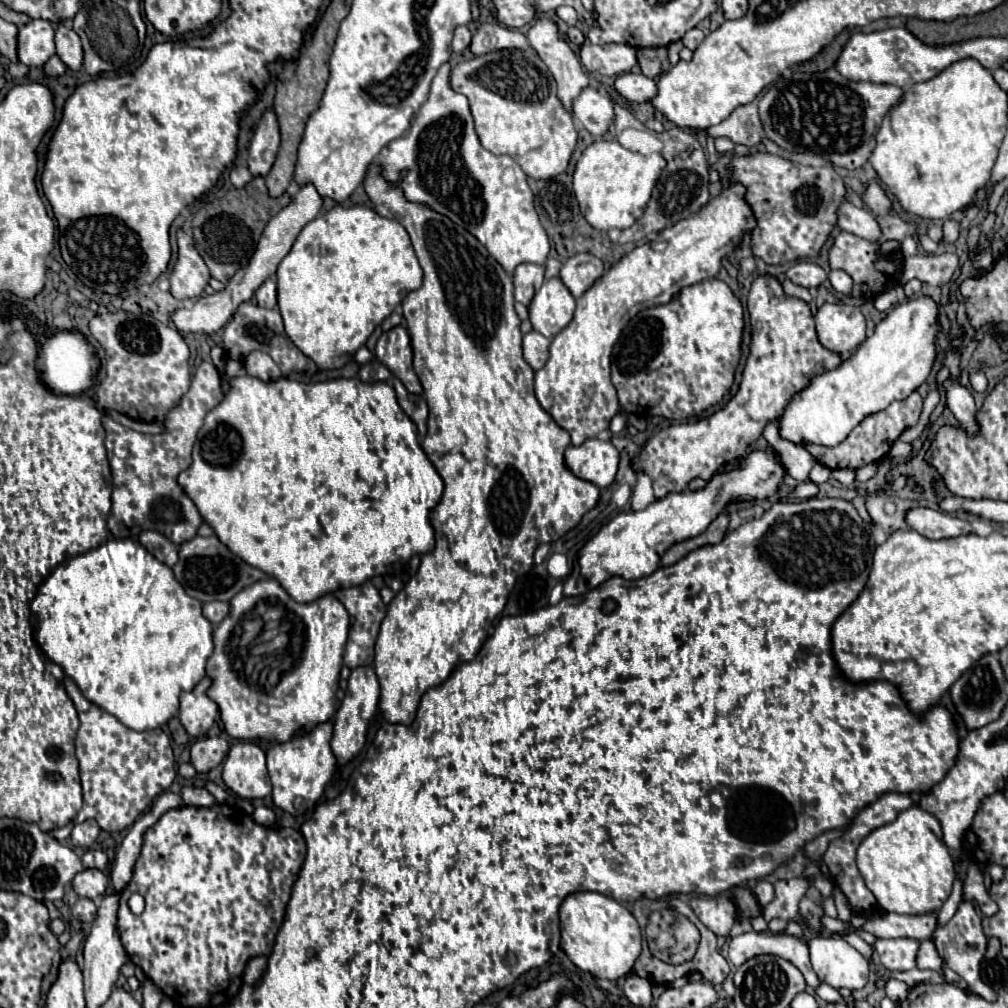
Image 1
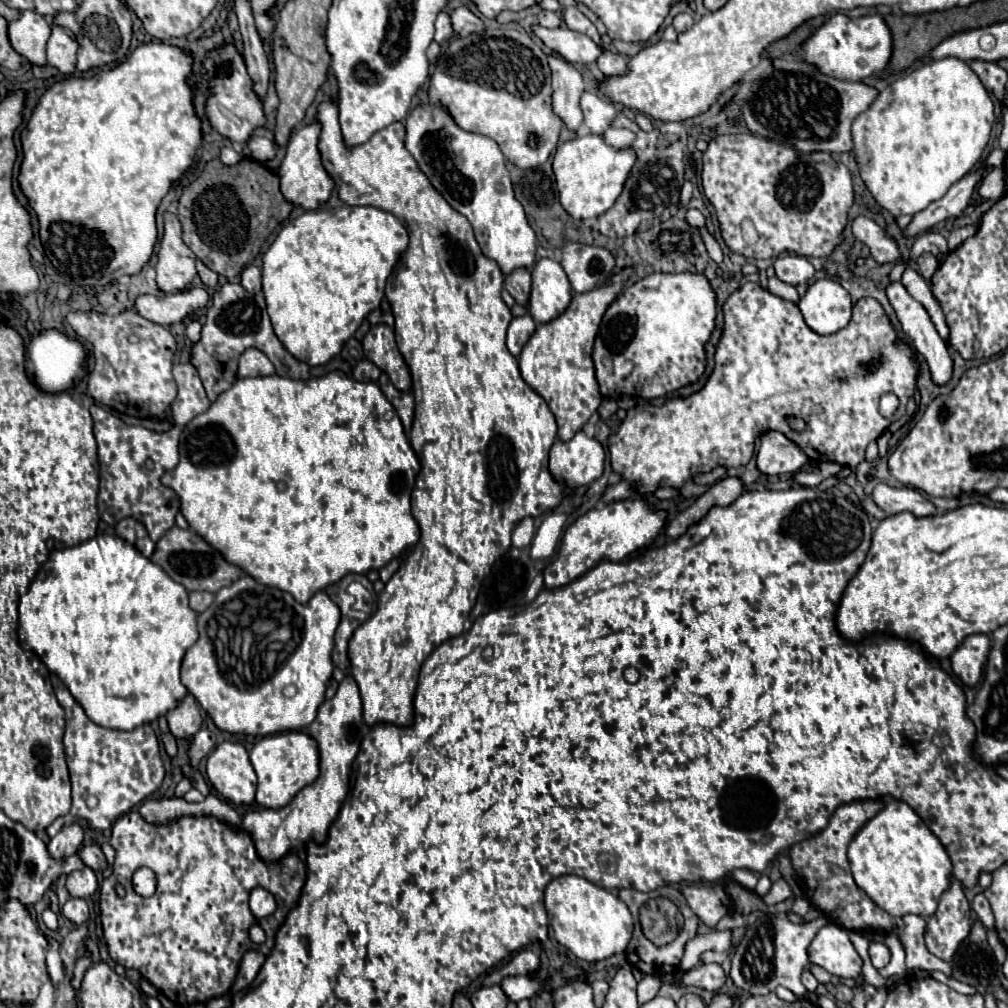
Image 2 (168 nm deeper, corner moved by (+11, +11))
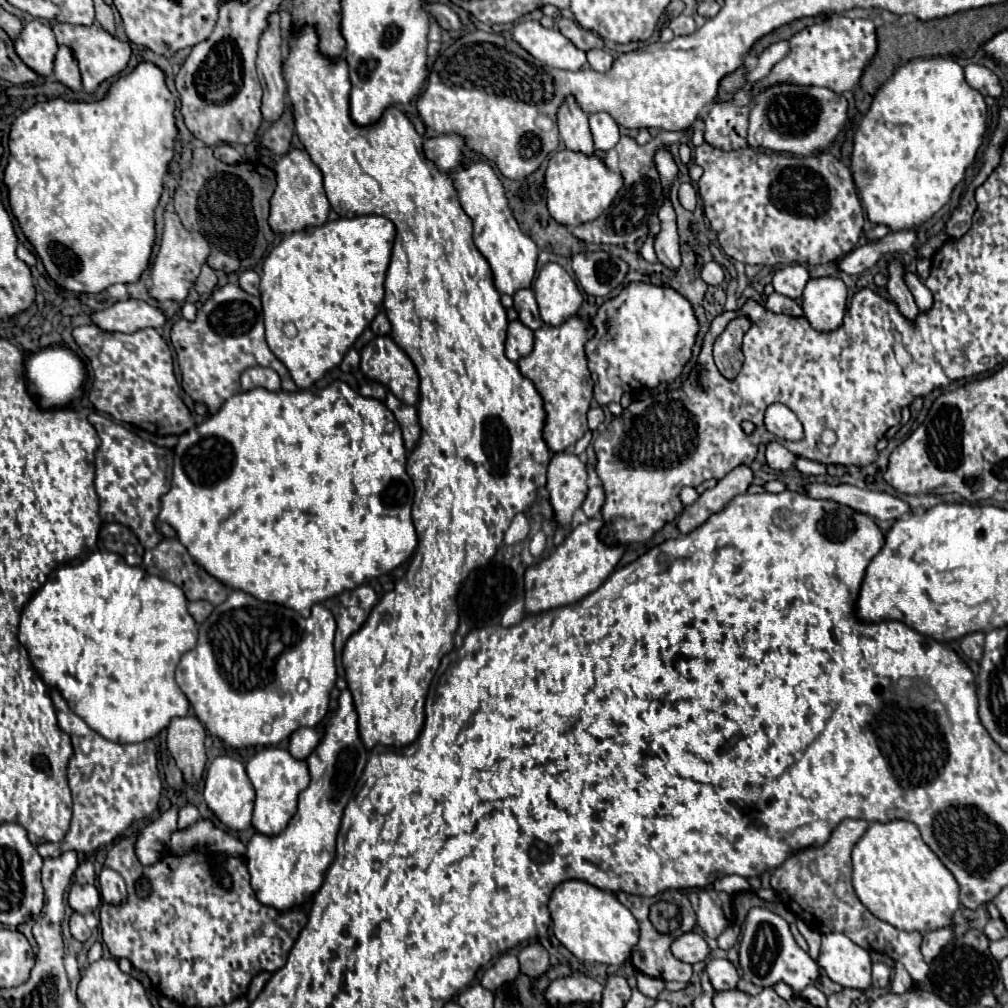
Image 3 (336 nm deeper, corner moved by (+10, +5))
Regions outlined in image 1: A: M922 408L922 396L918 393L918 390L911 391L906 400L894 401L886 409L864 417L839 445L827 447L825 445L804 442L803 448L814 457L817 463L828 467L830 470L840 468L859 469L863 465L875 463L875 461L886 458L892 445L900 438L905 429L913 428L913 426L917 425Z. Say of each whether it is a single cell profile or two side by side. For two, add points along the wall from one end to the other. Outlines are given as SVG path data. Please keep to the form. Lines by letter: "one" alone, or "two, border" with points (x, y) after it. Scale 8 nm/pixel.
A: one

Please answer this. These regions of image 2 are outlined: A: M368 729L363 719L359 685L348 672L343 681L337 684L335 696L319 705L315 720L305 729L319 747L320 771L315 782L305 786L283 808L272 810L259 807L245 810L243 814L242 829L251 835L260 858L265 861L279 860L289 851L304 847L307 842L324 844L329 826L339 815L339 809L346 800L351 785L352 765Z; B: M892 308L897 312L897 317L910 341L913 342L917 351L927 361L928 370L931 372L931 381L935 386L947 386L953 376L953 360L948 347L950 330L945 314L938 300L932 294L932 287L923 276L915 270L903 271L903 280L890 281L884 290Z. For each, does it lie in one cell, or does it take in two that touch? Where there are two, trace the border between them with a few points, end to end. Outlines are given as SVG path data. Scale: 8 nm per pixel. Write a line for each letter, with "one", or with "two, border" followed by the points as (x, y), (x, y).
A: one
B: two, border (900, 280), (906, 291), (924, 307), (936, 332), (947, 345)

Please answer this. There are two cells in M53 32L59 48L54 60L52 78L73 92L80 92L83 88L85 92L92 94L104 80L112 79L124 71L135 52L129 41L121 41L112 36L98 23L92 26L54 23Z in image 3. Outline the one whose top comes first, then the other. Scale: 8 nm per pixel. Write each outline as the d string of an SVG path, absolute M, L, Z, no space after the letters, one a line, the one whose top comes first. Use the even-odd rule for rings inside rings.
M54 23L53 32L59 46L67 46L72 50L72 54L79 64L83 90L88 94L92 94L100 84L104 83L104 80L112 79L124 71L131 60L131 55L135 52L129 41L121 41L112 36L98 23L94 23L92 26Z
M59 46L58 48L52 78L73 92L80 92L83 88L79 64L72 54L72 50L67 46Z

